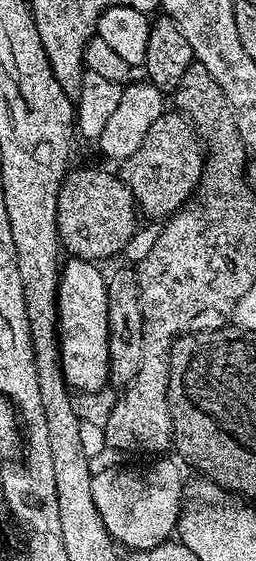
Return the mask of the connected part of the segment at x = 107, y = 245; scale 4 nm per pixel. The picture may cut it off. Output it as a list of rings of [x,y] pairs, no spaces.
[[[76,169],[60,183],[56,204],[56,230],[65,254],[81,261],[104,263],[107,257],[123,254],[126,243],[138,228],[138,210],[126,183],[115,172]]]

